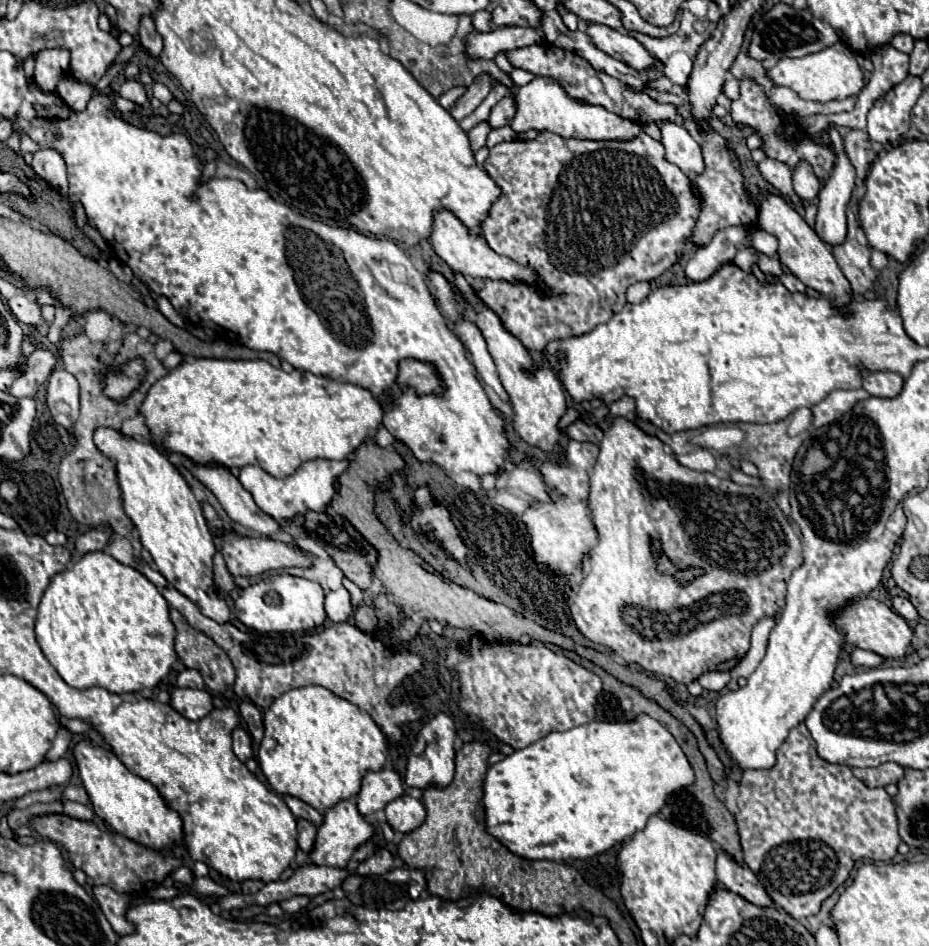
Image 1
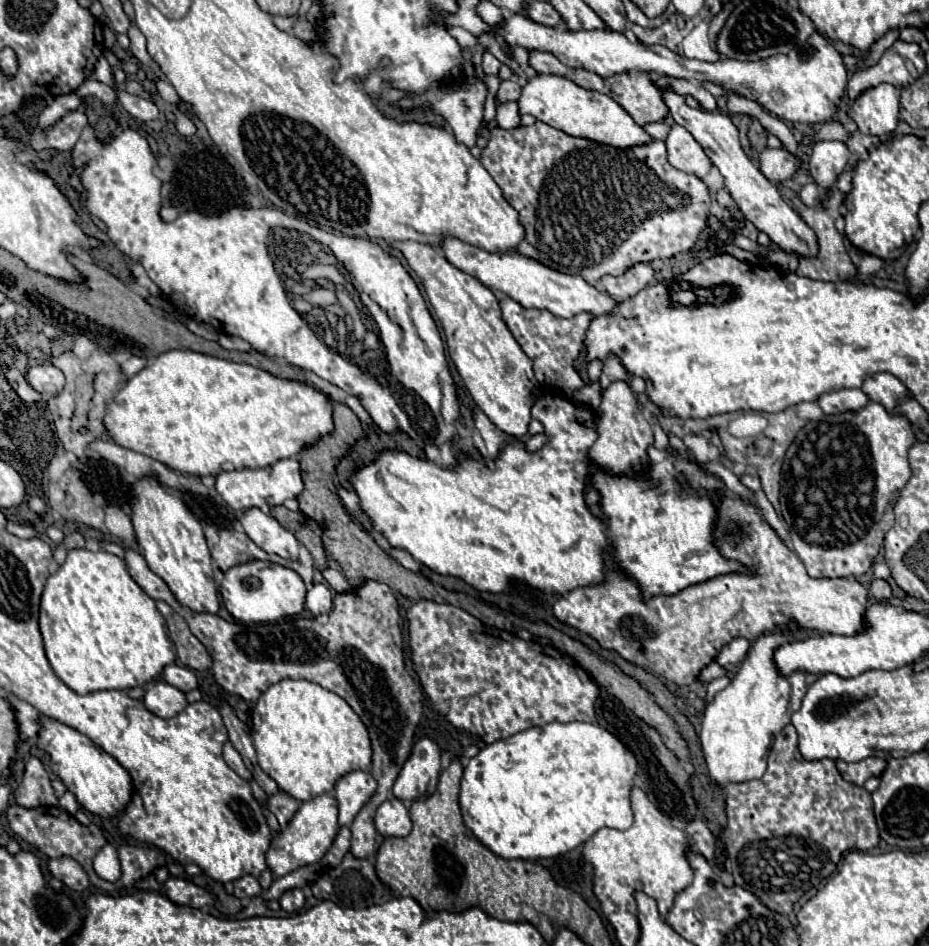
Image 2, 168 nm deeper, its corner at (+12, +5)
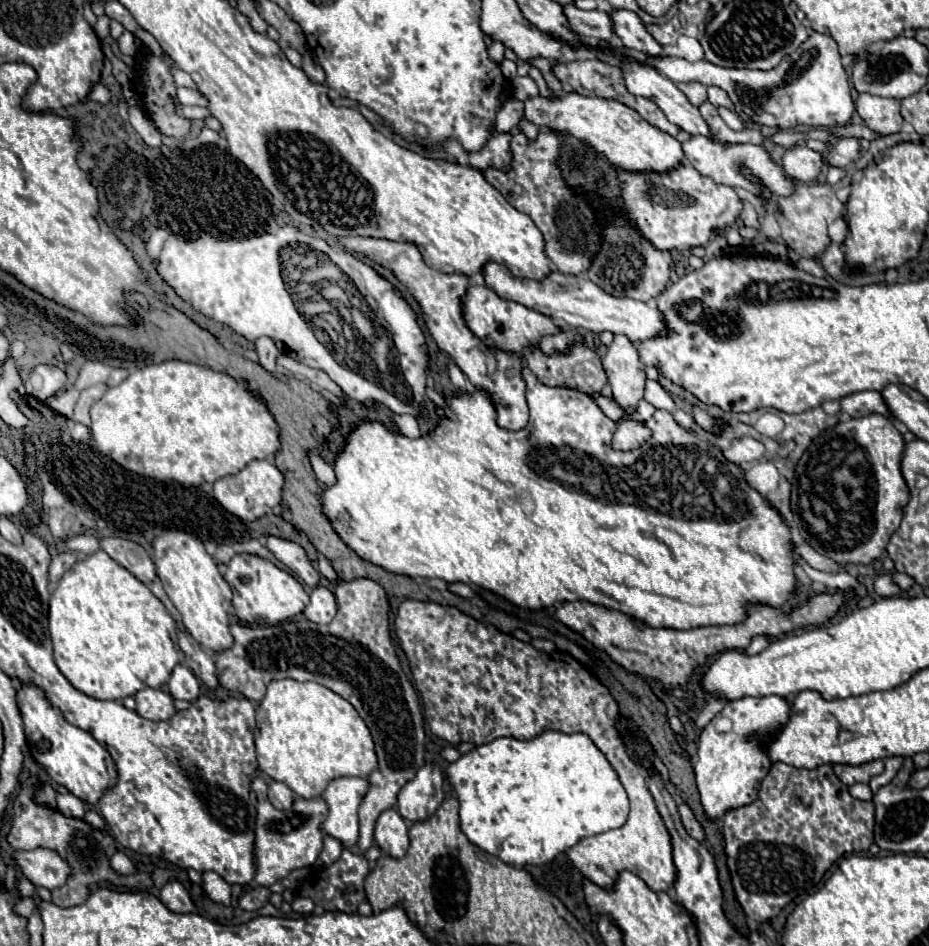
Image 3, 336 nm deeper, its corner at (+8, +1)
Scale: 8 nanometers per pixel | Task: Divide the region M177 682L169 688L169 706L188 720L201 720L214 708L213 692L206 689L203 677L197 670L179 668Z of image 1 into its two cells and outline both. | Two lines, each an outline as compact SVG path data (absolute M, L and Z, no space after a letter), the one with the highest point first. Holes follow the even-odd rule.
M179 668L179 672L175 674L174 678L177 677L177 682L174 685L178 688L195 688L198 690L206 689L203 677L197 670Z
M173 685L169 691L169 706L188 720L201 720L214 708L214 694L208 689L178 688Z

